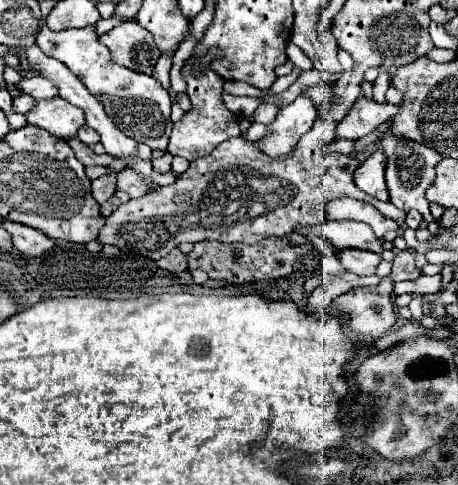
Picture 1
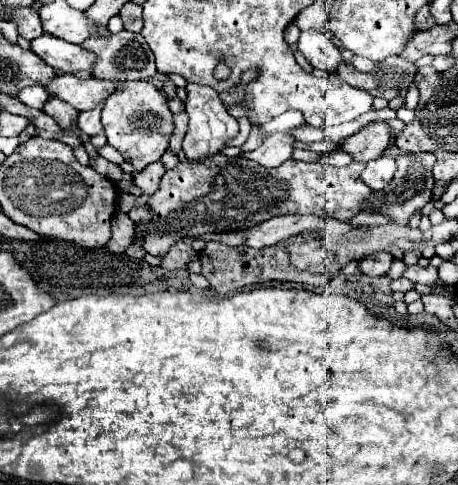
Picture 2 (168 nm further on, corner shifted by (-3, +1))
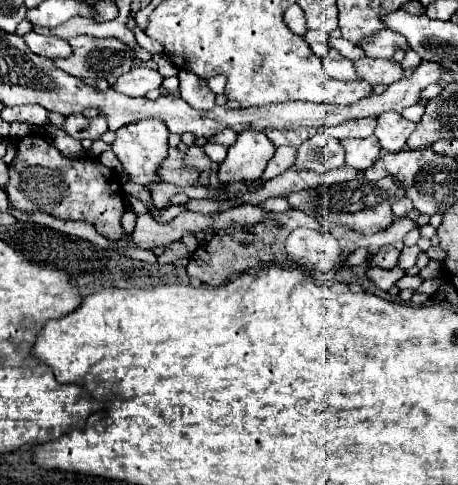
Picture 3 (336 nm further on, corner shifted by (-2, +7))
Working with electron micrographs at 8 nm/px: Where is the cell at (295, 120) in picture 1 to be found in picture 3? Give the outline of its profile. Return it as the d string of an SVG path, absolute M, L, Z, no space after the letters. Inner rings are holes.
M244 132L236 144L228 148L228 156L220 164L222 180L246 180L254 182L262 176L268 160L274 156L274 144L266 134Z

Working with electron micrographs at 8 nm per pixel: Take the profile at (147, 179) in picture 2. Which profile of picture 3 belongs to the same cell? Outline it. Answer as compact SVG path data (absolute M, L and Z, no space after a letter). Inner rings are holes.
M170 148L168 156L162 160L156 172L160 182L176 184L176 186L194 186L198 182L198 172L192 168L182 168L182 152L178 148Z

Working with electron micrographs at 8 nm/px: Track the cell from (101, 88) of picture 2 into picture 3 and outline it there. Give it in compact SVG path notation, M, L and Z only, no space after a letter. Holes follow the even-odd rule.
M138 66L132 68L130 72L118 76L118 80L112 84L112 90L122 92L132 98L142 98L148 92L162 86L162 76L154 66Z

